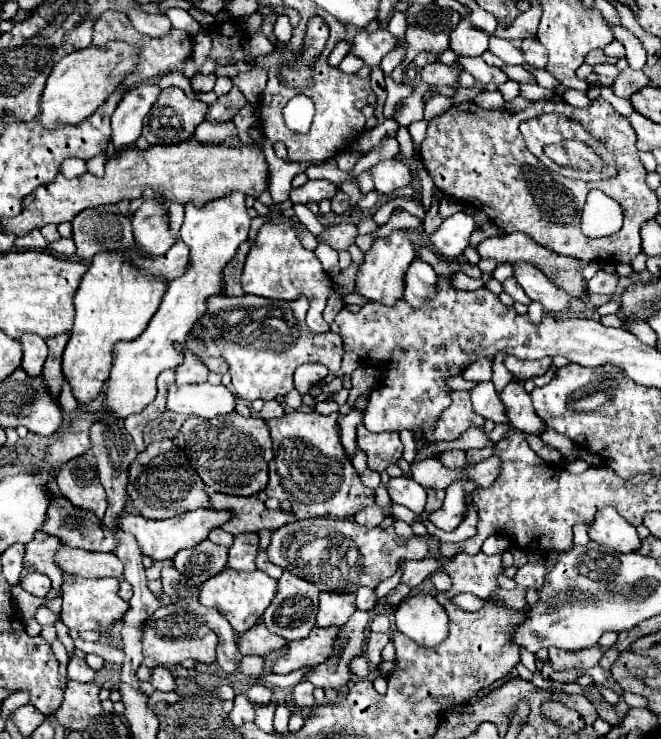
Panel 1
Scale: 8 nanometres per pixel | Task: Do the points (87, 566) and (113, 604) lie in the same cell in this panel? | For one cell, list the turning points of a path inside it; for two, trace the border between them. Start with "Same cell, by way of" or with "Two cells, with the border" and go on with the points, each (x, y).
Two cells, with the border (63, 573), (77, 575), (88, 579), (101, 579), (108, 577), (118, 578)

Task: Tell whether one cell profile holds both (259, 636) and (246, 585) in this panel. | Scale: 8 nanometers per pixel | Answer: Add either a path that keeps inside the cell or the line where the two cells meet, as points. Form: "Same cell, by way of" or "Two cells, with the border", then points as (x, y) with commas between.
Two cells, with the border (236, 635), (244, 634), (245, 632), (247, 632), (247, 630), (254, 628), (258, 623), (261, 622)

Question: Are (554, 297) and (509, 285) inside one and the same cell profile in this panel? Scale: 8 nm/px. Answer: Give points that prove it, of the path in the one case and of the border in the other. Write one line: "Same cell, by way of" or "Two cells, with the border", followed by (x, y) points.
Two cells, with the border (512, 277), (515, 280), (517, 280), (519, 286), (523, 288), (525, 294), (527, 294), (527, 296), (529, 296), (529, 298), (531, 298), (533, 302)

